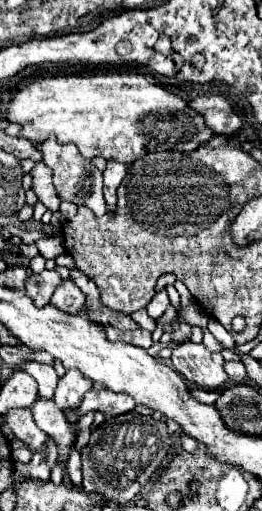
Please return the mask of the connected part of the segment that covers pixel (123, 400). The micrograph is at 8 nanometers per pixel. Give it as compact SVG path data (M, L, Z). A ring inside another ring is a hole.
M109 389L101 391L89 391L85 393L85 399L77 413L89 413L89 411L103 411L107 417L115 417L117 413L125 413L135 408L136 404L132 397L124 393L113 393Z

